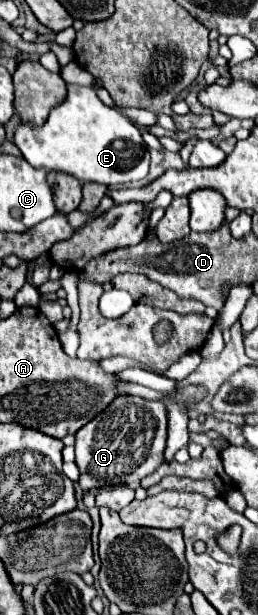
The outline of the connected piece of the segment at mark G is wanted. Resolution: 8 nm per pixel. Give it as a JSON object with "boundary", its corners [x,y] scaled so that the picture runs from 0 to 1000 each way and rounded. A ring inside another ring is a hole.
{"boundary":[[[457,642],[380,678],[295,704],[295,756],[310,763],[302,789],[318,798],[504,789],[527,792],[558,776],[636,753],[651,714],[651,675],[628,652],[574,652],[519,642]]]}

